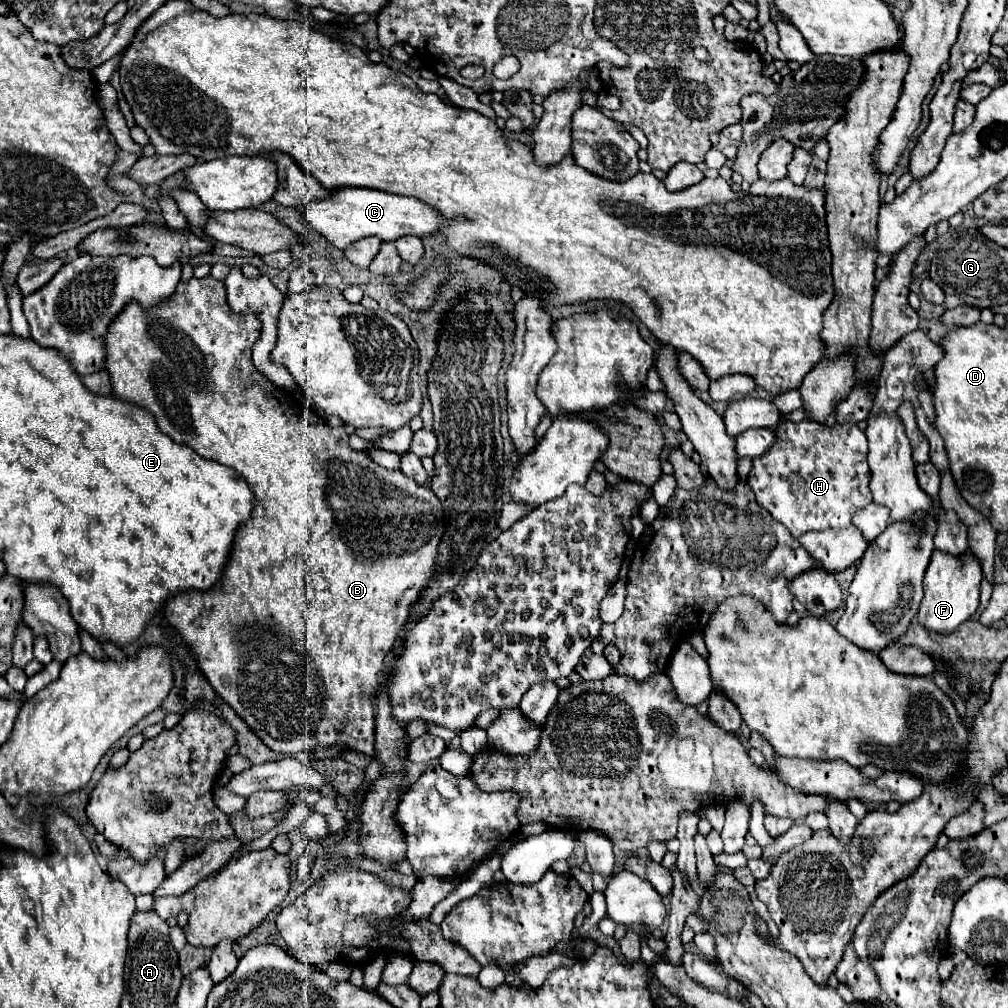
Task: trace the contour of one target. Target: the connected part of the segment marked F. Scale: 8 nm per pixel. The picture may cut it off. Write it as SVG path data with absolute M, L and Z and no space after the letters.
M934 552L924 576L924 598L918 608L918 622L932 630L942 634L952 634L962 622L966 622L976 610L978 610L978 598L980 598L980 580L982 580L982 568L980 564L966 564L970 556L962 556L962 560L954 560L954 556L946 556L944 552Z

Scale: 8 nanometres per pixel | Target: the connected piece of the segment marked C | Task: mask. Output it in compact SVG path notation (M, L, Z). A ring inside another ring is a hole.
M338 188L338 190L332 190L328 198L324 200L318 200L318 202L312 202L304 208L298 208L302 210L304 218L308 220L308 224L318 232L322 234L328 244L332 244L334 248L338 250L344 250L348 244L360 240L360 238L366 238L366 236L378 236L382 238L384 242L394 242L402 236L418 236L418 238L424 238L424 236L436 236L438 234L438 228L442 226L442 216L438 216L438 212L434 212L434 208L430 208L428 204L424 204L422 200L414 200L414 198L406 198L406 196L394 196L394 194L388 194L388 192L374 192L372 188Z

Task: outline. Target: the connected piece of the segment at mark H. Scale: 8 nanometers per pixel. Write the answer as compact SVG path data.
M802 420L798 424L784 422L775 430L778 444L774 444L774 448L766 452L766 456L754 458L754 468L746 480L752 492L756 494L756 502L762 508L766 508L774 520L782 522L796 538L800 538L804 532L810 530L850 526L850 518L854 516L854 512L872 502L872 494L868 488L870 466L868 466L866 434L856 424L828 428L812 420Z

